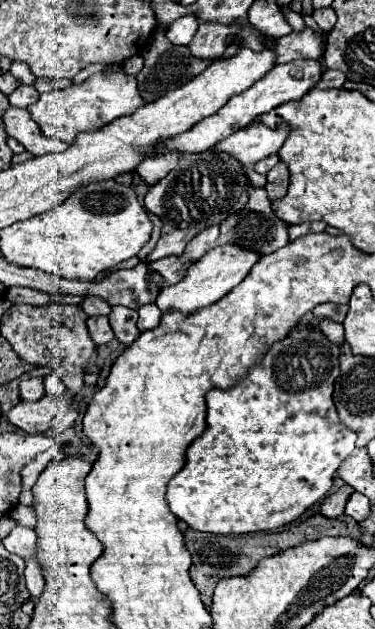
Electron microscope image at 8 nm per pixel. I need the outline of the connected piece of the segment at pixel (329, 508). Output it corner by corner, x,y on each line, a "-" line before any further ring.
343,485
343,487
339,487
339,491
335,491
335,493
331,493
323,503
321,503
321,513
325,515
325,517
339,517
343,511
345,511
345,505
347,505
347,501
349,501
349,497
351,497
351,493
353,493
355,489
353,487
349,487
349,485

